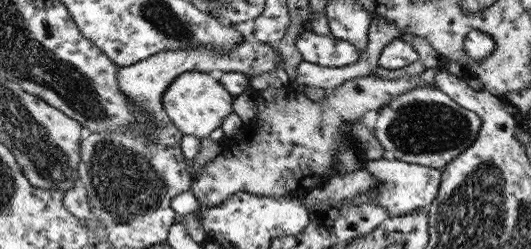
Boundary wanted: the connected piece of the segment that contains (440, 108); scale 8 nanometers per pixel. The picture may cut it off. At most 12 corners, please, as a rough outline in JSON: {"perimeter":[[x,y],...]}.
{"perimeter":[[424,86],[380,108],[373,134],[396,160],[442,170],[482,118]]}

